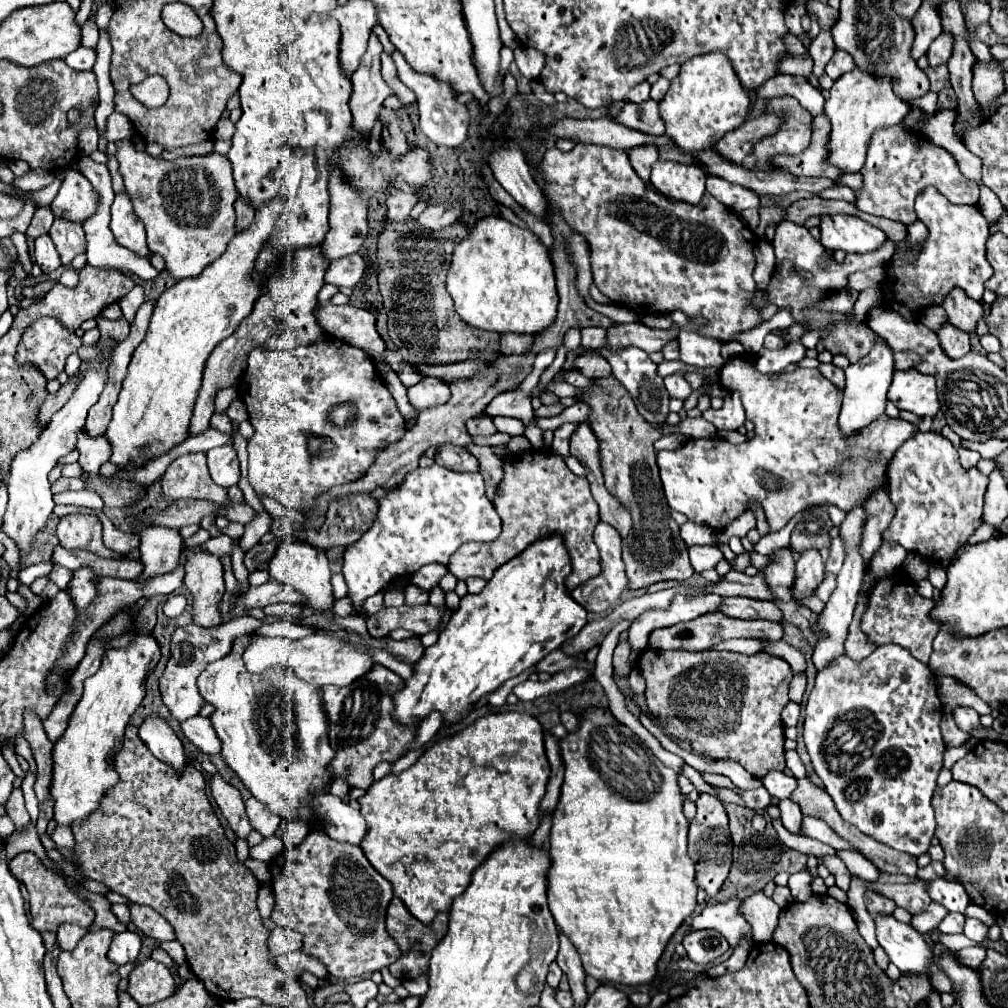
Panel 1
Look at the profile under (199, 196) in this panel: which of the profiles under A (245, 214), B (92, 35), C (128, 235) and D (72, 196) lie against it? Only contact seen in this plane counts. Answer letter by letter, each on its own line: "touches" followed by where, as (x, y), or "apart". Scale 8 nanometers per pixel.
A: touches (235, 216)
B: apart
C: touches (138, 218)
D: apart

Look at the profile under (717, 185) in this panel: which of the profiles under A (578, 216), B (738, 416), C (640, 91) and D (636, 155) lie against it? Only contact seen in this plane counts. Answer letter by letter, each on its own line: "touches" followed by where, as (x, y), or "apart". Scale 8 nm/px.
A: touches (721, 201)
B: apart
C: apart
D: apart

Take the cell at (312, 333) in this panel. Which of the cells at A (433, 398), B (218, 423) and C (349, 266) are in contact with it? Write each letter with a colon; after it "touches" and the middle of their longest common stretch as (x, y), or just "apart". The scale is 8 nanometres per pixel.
A: apart
B: touches (210, 418)
C: touches (325, 273)

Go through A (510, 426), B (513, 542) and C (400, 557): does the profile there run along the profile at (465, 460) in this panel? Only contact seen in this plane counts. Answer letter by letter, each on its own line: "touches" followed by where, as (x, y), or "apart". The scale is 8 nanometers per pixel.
A: apart
B: apart
C: touches (455, 470)

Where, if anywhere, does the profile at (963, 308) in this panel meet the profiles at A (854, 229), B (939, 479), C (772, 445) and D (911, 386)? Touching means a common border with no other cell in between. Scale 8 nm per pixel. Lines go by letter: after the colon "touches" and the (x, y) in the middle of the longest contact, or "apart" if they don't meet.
A: apart
B: apart
C: apart
D: apart

